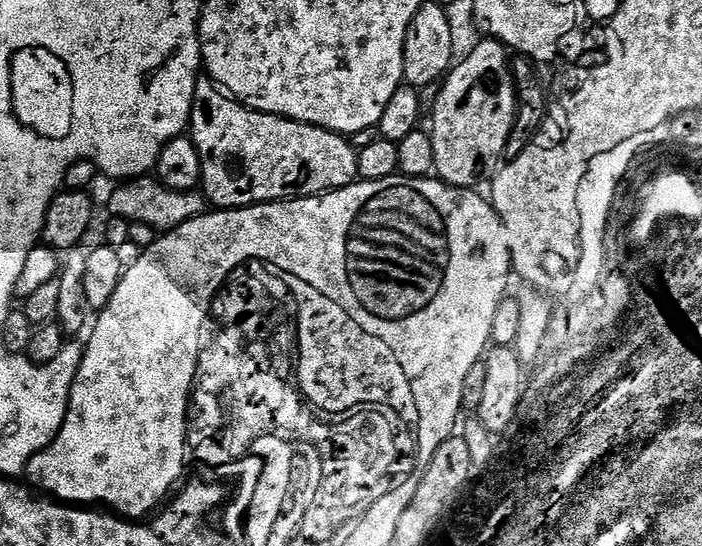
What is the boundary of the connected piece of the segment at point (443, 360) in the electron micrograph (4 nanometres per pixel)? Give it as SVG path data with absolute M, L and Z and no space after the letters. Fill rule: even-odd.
M401 174L391 176L390 178L382 178L381 180L360 180L359 182L347 184L344 188L336 188L333 192L326 192L319 196L305 196L295 200L277 200L270 204L254 204L251 208L212 210L205 215L196 216L192 220L186 221L185 224L178 225L171 231L165 231L163 235L161 235L152 245L150 245L149 248L143 249L139 255L140 257L138 257L133 264L131 261L131 263L125 267L122 282L118 282L118 290L114 290L114 298L110 298L108 307L99 309L97 316L100 317L98 317L97 320L95 317L94 327L91 329L91 332L93 331L92 337L89 338L88 344L85 343L83 345L84 357L80 363L78 374L74 378L74 386L72 387L70 402L68 403L68 413L64 419L63 426L60 428L60 433L54 437L49 448L42 449L37 456L32 458L26 469L26 476L29 476L29 478L32 479L38 487L45 488L48 492L53 492L53 494L56 495L53 497L60 502L71 502L76 506L102 506L106 501L112 500L112 504L120 504L120 508L124 508L124 512L144 512L144 508L152 508L152 504L156 504L156 500L160 500L160 496L164 496L164 488L168 488L168 484L172 484L172 480L176 480L176 473L180 471L181 443L182 438L185 435L185 431L187 430L186 425L184 425L184 397L187 393L189 380L192 378L192 370L193 365L195 365L196 362L198 346L200 345L201 339L205 333L202 317L206 314L209 297L213 297L216 292L217 294L222 294L222 288L218 288L218 286L222 286L220 282L228 276L229 269L236 268L236 270L238 270L238 266L240 266L242 262L250 260L250 262L254 262L254 264L264 264L264 260L267 258L274 258L276 264L280 264L281 268L286 268L290 272L296 272L297 276L304 277L305 282L315 284L316 288L321 288L322 291L326 292L327 294L322 294L322 298L324 298L324 296L330 296L328 300L333 299L340 301L340 304L347 309L344 310L344 316L346 316L344 320L352 322L352 324L358 328L358 332L360 332L362 336L366 336L366 338L368 338L370 346L374 346L374 348L366 350L366 354L378 354L378 358L388 358L388 354L391 354L392 350L397 352L397 354L393 354L393 358L396 359L396 356L399 355L402 370L407 377L413 377L412 382L416 390L416 398L419 400L420 404L420 416L423 417L423 421L420 422L422 438L419 442L420 444L426 446L429 450L435 450L438 446L442 446L442 442L446 442L457 431L458 422L456 426L456 419L460 416L460 420L462 416L462 388L465 385L466 374L468 374L469 371L473 369L474 364L480 362L485 353L489 351L494 318L498 314L498 306L504 303L506 299L506 293L504 293L504 291L508 288L508 275L511 277L514 272L512 267L512 250L510 247L508 233L505 232L504 224L500 221L500 217L496 215L495 208L492 207L491 203L489 203L485 197L483 200L483 198L476 193L476 190L473 190L472 188L455 188L453 184L446 184L439 178L420 179L418 177L404 176Z

